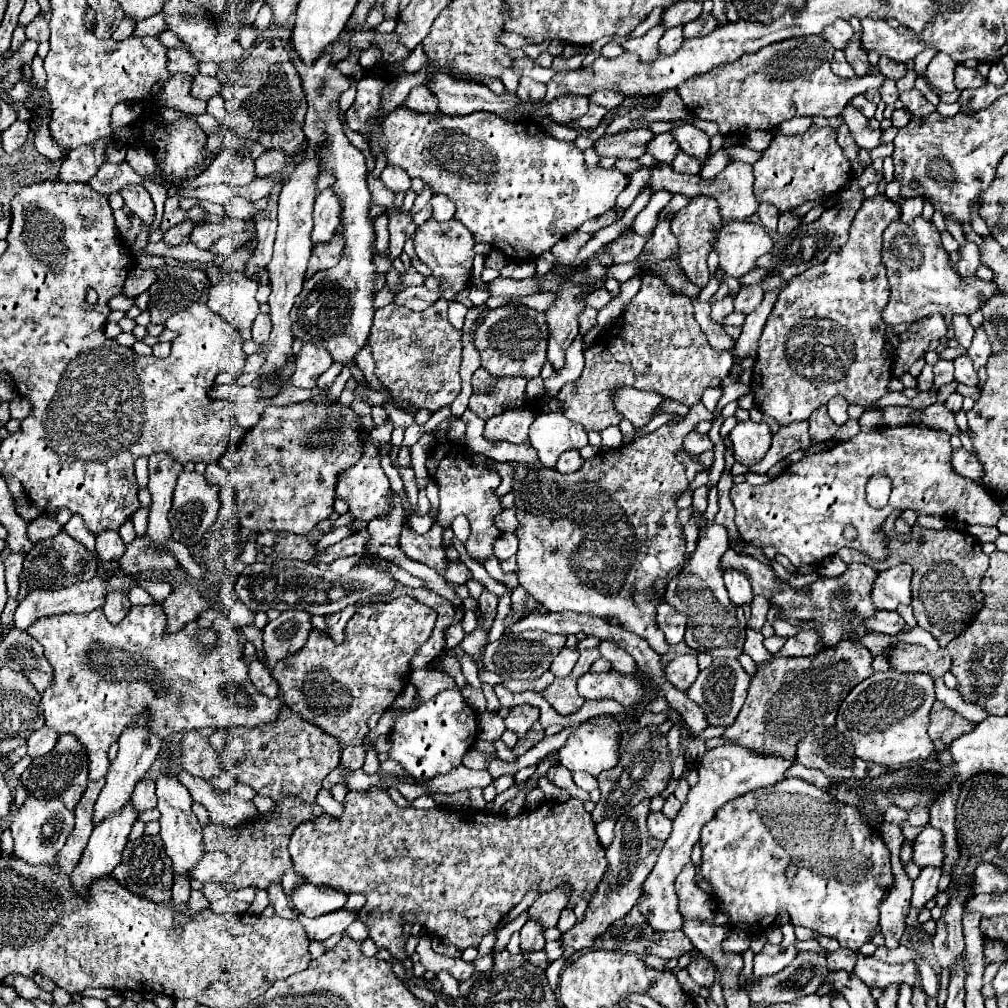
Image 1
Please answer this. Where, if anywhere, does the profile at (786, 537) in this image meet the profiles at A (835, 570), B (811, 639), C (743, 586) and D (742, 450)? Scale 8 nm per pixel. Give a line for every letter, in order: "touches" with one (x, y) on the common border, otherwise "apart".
A: touches (825, 558)
B: apart
C: apart
D: apart

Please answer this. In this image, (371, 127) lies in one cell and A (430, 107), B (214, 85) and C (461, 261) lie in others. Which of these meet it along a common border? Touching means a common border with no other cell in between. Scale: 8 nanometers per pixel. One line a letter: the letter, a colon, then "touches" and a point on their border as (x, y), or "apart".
A: touches (419, 111)
B: apart
C: touches (466, 228)

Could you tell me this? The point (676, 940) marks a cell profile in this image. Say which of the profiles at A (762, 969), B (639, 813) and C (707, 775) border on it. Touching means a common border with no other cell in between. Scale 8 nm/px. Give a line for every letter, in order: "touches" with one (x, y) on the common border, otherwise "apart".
A: apart
B: touches (610, 925)
C: touches (649, 925)

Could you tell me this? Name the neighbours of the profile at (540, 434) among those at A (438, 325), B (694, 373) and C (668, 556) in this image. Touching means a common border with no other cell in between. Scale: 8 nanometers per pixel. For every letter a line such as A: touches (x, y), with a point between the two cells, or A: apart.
A: apart
B: touches (574, 421)
C: touches (546, 465)

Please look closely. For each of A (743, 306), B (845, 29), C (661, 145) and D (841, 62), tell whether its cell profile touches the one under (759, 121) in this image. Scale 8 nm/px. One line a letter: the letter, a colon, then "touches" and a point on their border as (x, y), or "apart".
A: apart
B: touches (827, 41)
C: apart
D: touches (843, 77)

